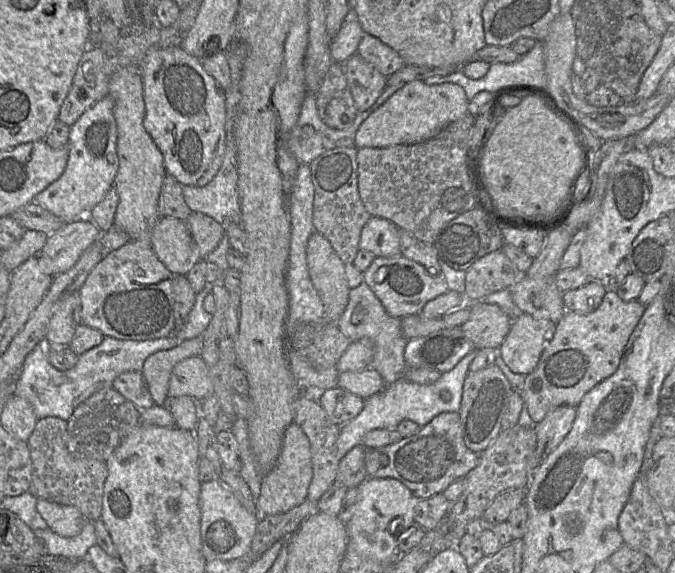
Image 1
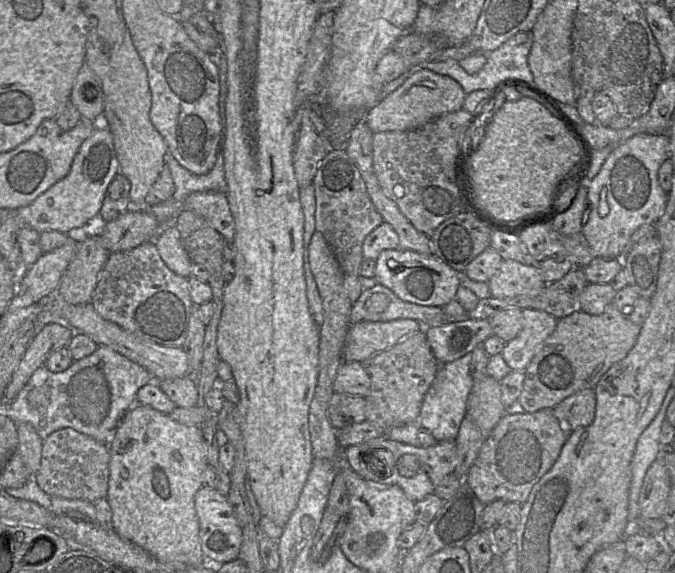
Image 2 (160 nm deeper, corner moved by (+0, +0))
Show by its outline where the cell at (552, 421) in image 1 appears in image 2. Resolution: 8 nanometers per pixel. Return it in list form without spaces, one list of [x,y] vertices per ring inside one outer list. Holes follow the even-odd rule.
[[[587,388],[565,398],[553,408],[553,412],[566,430],[573,431],[592,423],[595,407],[595,391]]]

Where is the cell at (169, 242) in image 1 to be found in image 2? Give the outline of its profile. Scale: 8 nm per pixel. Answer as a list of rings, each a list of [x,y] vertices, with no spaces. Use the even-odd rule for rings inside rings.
[[[176,225],[168,227],[154,239],[155,247],[166,266],[175,274],[189,279],[191,277],[190,260]]]

